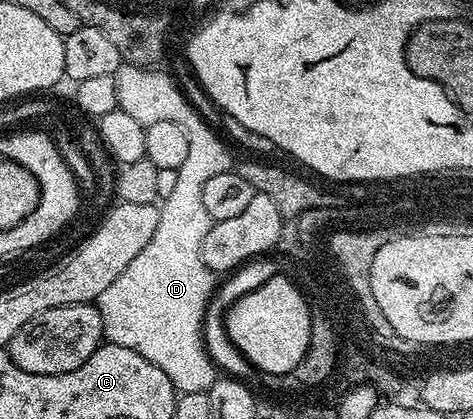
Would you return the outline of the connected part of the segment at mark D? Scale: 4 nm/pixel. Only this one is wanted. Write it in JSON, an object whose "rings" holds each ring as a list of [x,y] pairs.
{"rings":[[[127,63],[121,64],[116,78],[116,92],[119,108],[125,109],[134,119],[147,122],[149,119],[167,119],[176,121],[183,127],[190,143],[190,155],[186,155],[186,163],[177,169],[178,183],[170,198],[166,198],[159,206],[160,219],[158,231],[154,231],[154,239],[130,259],[130,267],[102,291],[98,308],[104,324],[104,335],[109,345],[130,347],[130,351],[138,351],[142,359],[150,359],[154,367],[162,367],[166,379],[176,389],[177,394],[190,391],[208,392],[218,376],[218,366],[208,354],[208,347],[204,344],[204,313],[208,309],[208,300],[214,292],[214,274],[204,262],[202,249],[206,243],[206,235],[212,230],[214,220],[207,213],[202,201],[203,185],[211,176],[231,170],[234,160],[224,146],[225,138],[215,133],[190,106],[184,102],[180,89],[164,73],[156,71],[141,71]]]}

